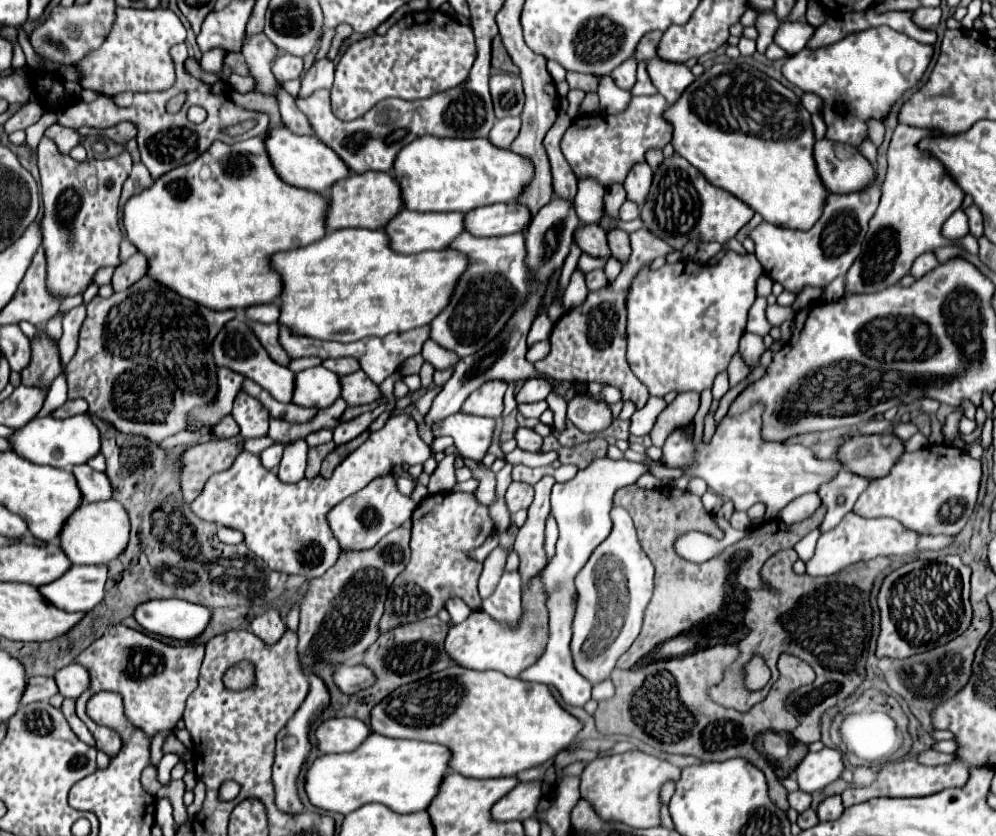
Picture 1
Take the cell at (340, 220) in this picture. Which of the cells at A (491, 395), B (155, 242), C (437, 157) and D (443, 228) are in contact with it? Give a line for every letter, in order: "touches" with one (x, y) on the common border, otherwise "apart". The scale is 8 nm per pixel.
A: apart
B: touches (328, 212)
C: touches (399, 186)
D: touches (392, 218)

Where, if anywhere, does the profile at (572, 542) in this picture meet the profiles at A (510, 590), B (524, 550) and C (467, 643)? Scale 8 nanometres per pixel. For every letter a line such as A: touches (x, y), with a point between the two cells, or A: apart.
A: apart
B: touches (549, 498)
C: touches (548, 624)

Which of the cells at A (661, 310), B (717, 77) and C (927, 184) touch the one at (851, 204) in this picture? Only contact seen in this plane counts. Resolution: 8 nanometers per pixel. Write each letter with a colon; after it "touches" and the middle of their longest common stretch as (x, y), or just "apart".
A: touches (759, 262)
B: touches (799, 229)
C: touches (866, 232)

